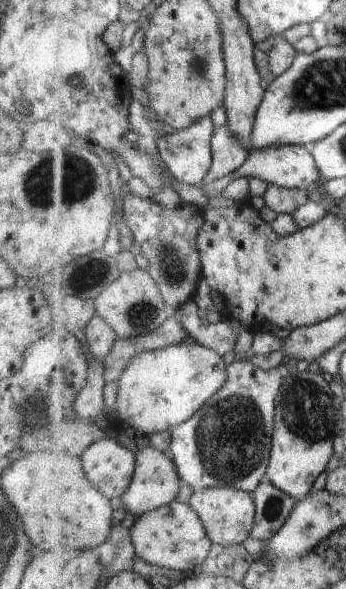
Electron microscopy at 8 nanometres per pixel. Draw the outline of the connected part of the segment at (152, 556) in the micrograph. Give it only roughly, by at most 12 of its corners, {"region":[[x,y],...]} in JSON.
{"region":[[179,500],[138,518],[143,561],[195,573],[214,546],[199,512]]}

